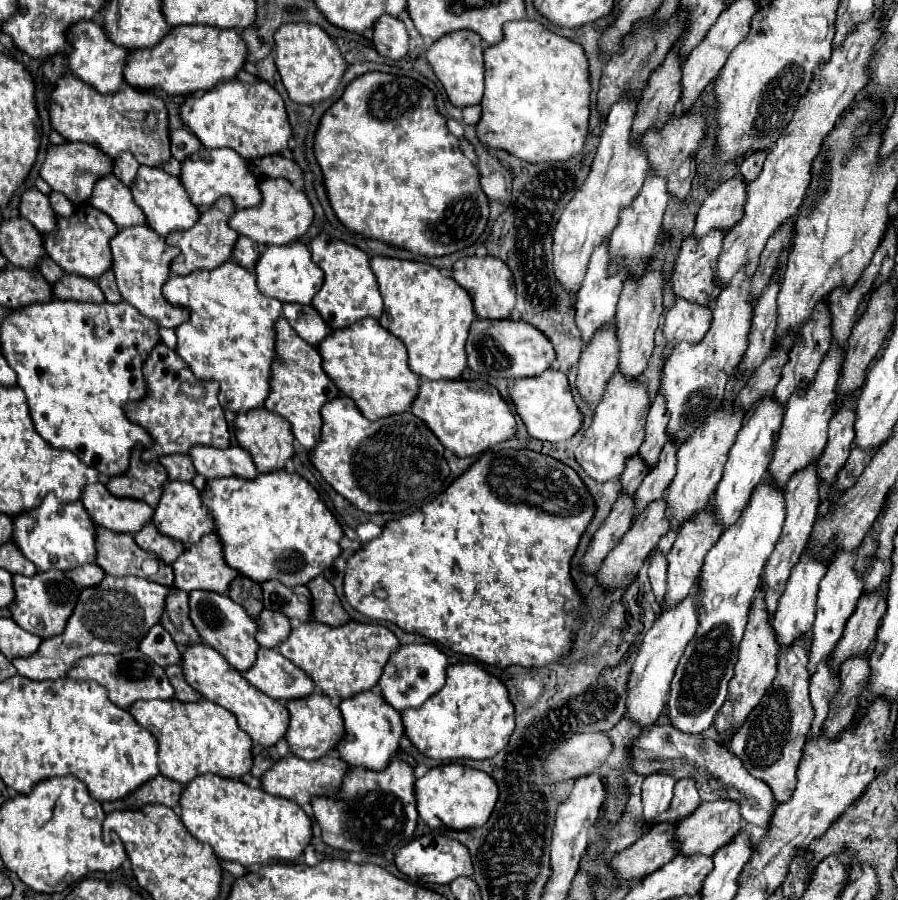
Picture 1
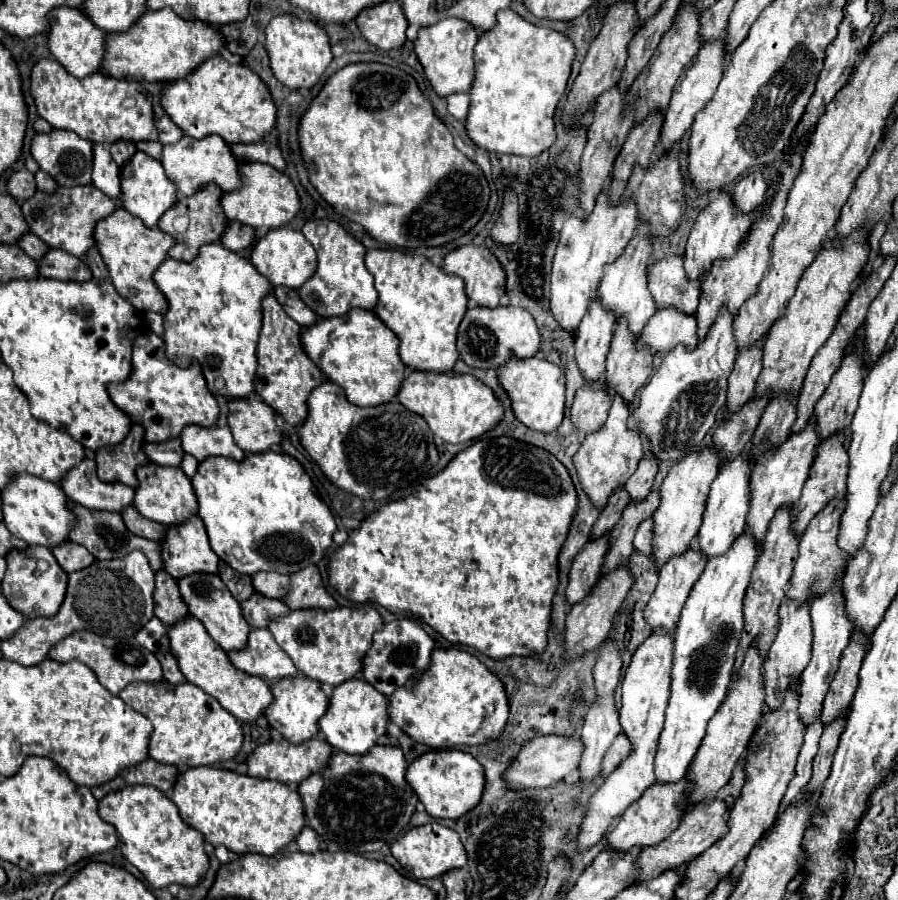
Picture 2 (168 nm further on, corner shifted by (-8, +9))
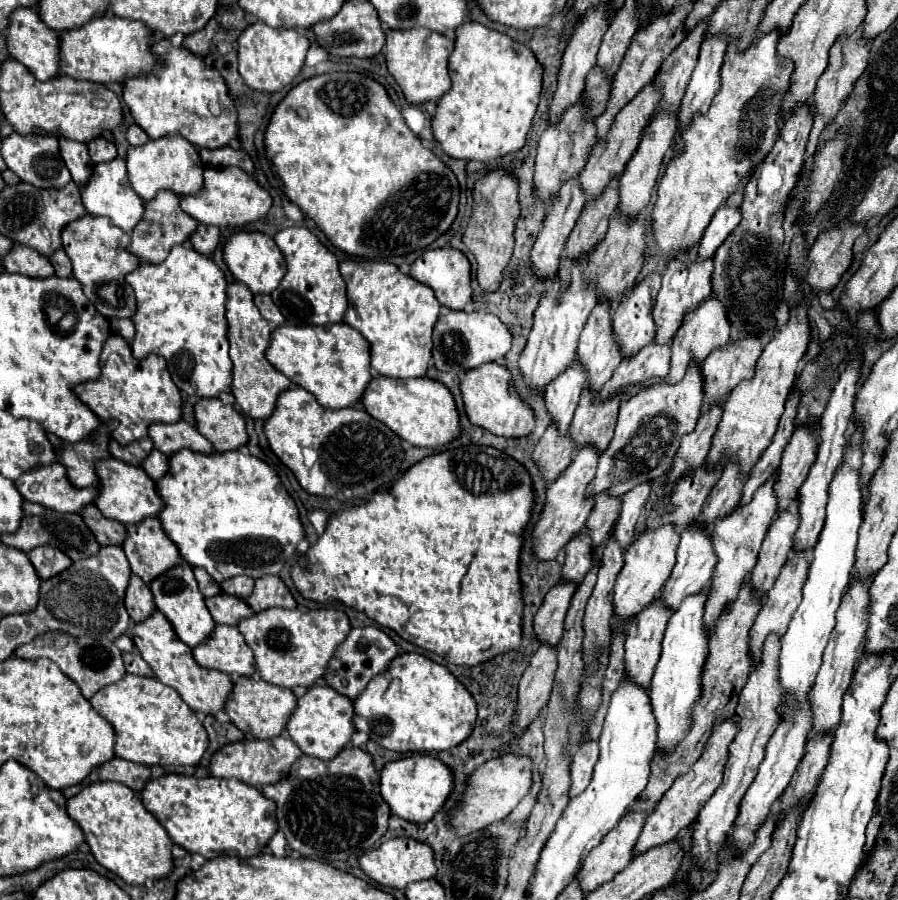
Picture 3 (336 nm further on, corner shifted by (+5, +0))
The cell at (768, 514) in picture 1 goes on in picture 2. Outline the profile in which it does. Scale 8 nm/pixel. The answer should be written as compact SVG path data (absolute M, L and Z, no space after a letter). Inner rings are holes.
M745 531L725 555L707 561L703 575L689 593L681 609L681 619L675 631L675 651L671 669L671 695L665 711L665 727L661 731L655 775L661 783L675 783L685 777L691 759L695 757L709 719L723 703L731 669L735 663L735 649L743 633L743 597L751 579L751 571L759 559L759 547L749 531Z

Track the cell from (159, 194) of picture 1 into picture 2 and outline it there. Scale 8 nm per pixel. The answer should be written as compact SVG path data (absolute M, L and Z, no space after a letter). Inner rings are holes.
M137 151L123 167L121 167L121 197L119 197L119 207L127 209L135 217L143 221L147 227L157 227L157 221L161 215L173 207L177 201L177 189L165 175L163 167L159 165L157 159L149 157L143 151Z

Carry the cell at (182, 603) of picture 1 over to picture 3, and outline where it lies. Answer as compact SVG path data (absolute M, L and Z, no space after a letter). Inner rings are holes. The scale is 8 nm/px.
M132 576L124 604L126 604L126 610L132 618L132 622L136 622L136 624L144 622L146 618L150 618L156 612L152 590L148 584L142 582L140 576Z

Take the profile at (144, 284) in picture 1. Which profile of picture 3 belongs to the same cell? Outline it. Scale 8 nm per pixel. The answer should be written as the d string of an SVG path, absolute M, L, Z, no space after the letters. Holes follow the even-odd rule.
M86 214L62 232L64 250L72 260L74 278L84 286L86 298L104 314L106 318L132 318L136 314L134 290L126 284L126 274L140 266L140 260L126 248L130 244L130 234L114 226L108 218Z

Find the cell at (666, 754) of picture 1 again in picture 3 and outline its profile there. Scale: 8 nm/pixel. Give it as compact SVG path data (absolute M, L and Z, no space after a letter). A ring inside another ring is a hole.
M588 740L580 744L572 756L572 790L570 796L578 796L588 788L594 766L600 758L598 740Z

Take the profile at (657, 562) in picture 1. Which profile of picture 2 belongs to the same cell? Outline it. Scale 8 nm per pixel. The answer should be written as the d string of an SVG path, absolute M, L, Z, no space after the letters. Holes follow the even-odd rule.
M649 517L649 519L645 519L645 521L639 525L639 529L637 529L637 533L635 533L635 539L633 539L635 549L641 551L641 553L645 553L647 557L651 555L651 539L653 539L651 527L653 527L653 519Z

